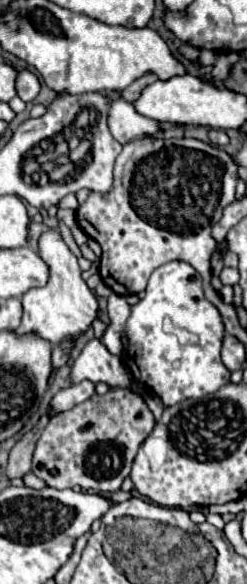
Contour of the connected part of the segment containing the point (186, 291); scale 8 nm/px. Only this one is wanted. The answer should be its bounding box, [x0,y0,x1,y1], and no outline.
[126,260,230,406]

